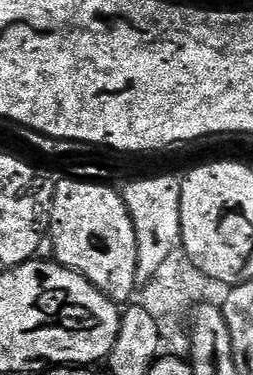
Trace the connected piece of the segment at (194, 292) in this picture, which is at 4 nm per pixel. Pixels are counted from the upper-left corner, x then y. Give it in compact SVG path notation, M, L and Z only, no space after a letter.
M179 249L165 258L160 269L156 270L148 282L140 287L140 306L148 309L150 316L156 321L156 329L160 329L160 356L187 358L190 354L190 335L182 326L187 326L188 314L207 298L208 280L200 269Z

